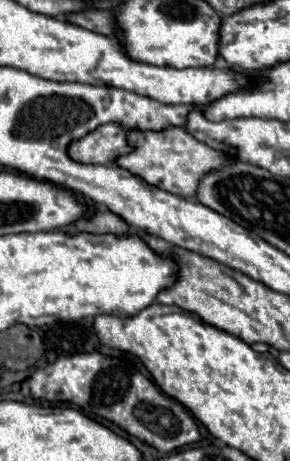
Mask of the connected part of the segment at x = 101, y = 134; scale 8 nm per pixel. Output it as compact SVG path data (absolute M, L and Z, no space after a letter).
M118 123L100 125L92 133L74 141L68 149L74 161L94 163L94 165L110 165L120 155L126 155L130 151L132 147L126 139L126 129Z

